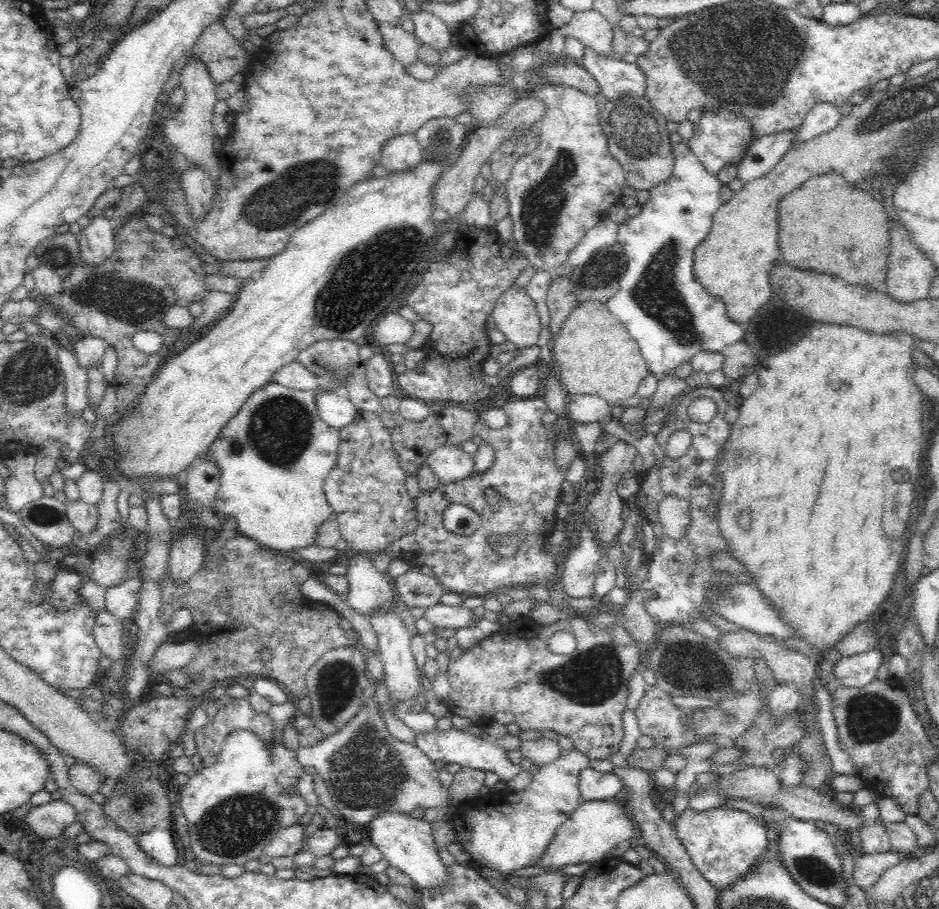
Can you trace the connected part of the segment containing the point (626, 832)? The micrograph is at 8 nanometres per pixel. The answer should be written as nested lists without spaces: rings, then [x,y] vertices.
[[[619,798],[581,802],[556,830],[554,838],[539,864],[535,866],[562,867],[570,864],[598,863],[620,842],[630,840],[639,828]]]

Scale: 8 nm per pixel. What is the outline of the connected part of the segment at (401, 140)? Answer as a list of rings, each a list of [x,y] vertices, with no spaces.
[[[414,132],[388,138],[380,152],[380,162],[389,172],[408,170],[408,166],[418,166],[418,162],[424,158]]]

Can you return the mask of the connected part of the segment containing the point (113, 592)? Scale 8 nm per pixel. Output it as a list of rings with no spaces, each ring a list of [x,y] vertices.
[[[140,578],[128,579],[122,584],[110,586],[105,591],[105,608],[118,618],[128,618],[138,608],[138,595],[142,581]]]

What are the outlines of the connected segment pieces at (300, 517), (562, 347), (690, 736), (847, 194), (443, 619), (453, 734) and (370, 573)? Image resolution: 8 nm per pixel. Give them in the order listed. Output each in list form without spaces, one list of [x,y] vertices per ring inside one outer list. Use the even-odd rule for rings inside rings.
[[[275,381],[266,384],[263,388],[256,390],[256,392],[248,397],[248,400],[240,407],[240,410],[222,426],[220,434],[210,442],[208,450],[194,458],[194,462],[208,459],[208,461],[216,463],[216,467],[220,469],[221,486],[216,493],[216,514],[221,515],[223,518],[234,518],[237,530],[240,533],[245,534],[262,546],[276,551],[296,552],[299,548],[314,544],[314,538],[316,538],[318,528],[320,528],[324,522],[330,520],[331,514],[333,513],[328,501],[326,501],[323,484],[324,480],[326,480],[326,476],[328,476],[330,468],[336,464],[336,452],[338,452],[337,444],[340,442],[340,437],[338,437],[339,434],[335,428],[332,428],[321,419],[316,408],[316,403],[314,402],[314,396],[315,391],[312,390],[286,388],[286,386],[280,385]]]
[[[596,300],[580,303],[572,310],[562,328],[558,330],[558,336],[554,338],[551,347],[560,368],[560,384],[569,396],[594,394],[603,398],[608,404],[622,405],[624,400],[637,393],[637,388],[649,374],[640,347],[628,329],[610,313],[606,303]]]
[[[656,684],[647,685],[644,696],[640,698],[638,706],[635,709],[638,723],[640,724],[641,735],[646,735],[654,739],[654,744],[647,750],[642,750],[636,747],[634,751],[626,757],[628,763],[632,767],[644,769],[652,778],[655,777],[655,773],[665,768],[665,761],[668,757],[678,754],[678,750],[683,747],[690,747],[698,743],[714,742],[714,735],[694,735],[692,729],[690,729],[690,720],[694,716],[694,711],[688,708],[682,708],[673,703],[673,696],[666,690],[662,690]]]
[[[828,170],[828,172],[820,172],[811,178],[808,178],[806,182],[803,182],[796,190],[788,192],[780,202],[778,202],[778,245],[781,251],[780,260],[784,263],[796,267],[796,268],[806,268],[806,270],[814,270],[814,272],[824,272],[824,274],[834,274],[838,278],[844,278],[846,282],[850,284],[863,285],[870,289],[884,289],[885,283],[887,281],[887,271],[888,271],[888,256],[890,252],[890,238],[889,238],[889,226],[888,226],[888,216],[886,210],[884,209],[884,203],[874,200],[874,197],[869,192],[864,192],[863,190],[858,190],[853,184],[846,182],[841,174],[838,174],[835,170]],[[846,246],[852,247],[854,251],[861,251],[864,255],[864,264],[855,264],[851,258],[849,258],[849,250]]]
[[[439,602],[425,608],[423,617],[436,629],[472,627],[475,620],[472,611],[465,604],[450,606]]]
[[[452,726],[450,730],[443,731],[438,728],[430,730],[430,732],[414,732],[415,741],[412,745],[416,746],[428,759],[433,763],[437,761],[448,766],[450,764],[458,764],[463,768],[478,769],[481,771],[490,771],[498,775],[500,781],[510,782],[511,779],[521,772],[520,766],[512,764],[506,758],[506,752],[499,748],[489,740],[485,741],[481,737],[473,736],[472,733],[457,730]]]
[[[350,552],[348,560],[346,604],[365,617],[378,608],[390,608],[396,599],[395,589],[388,573],[374,566],[374,554]]]

